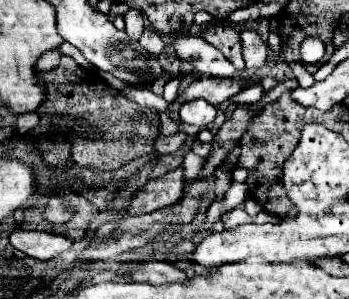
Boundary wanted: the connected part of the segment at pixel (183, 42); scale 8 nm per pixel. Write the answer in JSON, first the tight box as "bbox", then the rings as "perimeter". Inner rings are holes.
{"bbox":[174,34,236,78],"perimeter":[[[178,34],[174,40],[174,52],[180,60],[190,62],[204,76],[232,78],[236,74],[236,68],[226,60],[226,56],[200,36]]]}

